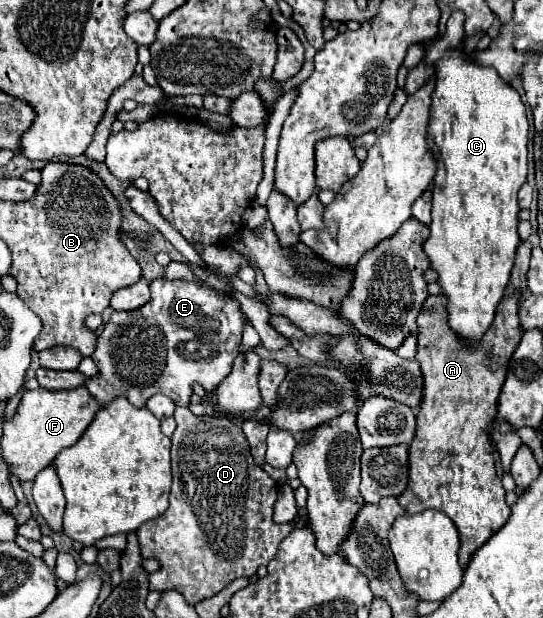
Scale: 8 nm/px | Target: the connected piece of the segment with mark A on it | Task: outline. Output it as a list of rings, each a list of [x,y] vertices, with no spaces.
[[[521,292],[505,294],[497,306],[493,324],[475,344],[461,340],[449,328],[445,294],[429,296],[417,318],[419,348],[415,358],[423,370],[425,392],[417,410],[417,432],[409,448],[409,486],[399,496],[399,502],[409,514],[433,508],[455,522],[461,536],[461,568],[467,568],[473,552],[511,516],[501,474],[497,474],[499,454],[491,446],[489,432],[495,428],[497,398],[505,382],[509,358],[523,336],[519,322],[521,300]]]

